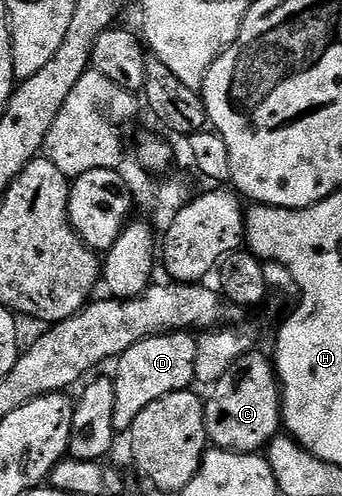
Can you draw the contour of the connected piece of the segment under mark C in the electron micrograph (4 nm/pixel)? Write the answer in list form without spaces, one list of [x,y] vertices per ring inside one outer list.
[[[246,353],[239,357],[209,388],[204,396],[205,438],[214,448],[244,455],[260,452],[282,430],[279,384],[270,360]]]

